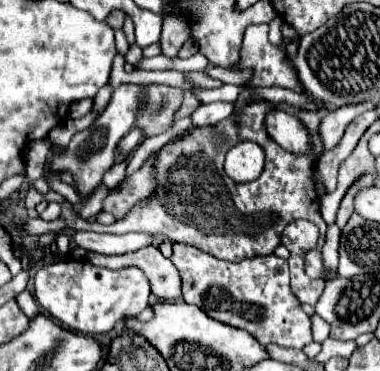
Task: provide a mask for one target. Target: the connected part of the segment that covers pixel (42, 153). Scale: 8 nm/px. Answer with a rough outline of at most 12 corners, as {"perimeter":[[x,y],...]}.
{"perimeter":[[50,141],[28,145],[24,159],[32,185],[46,195]]}

